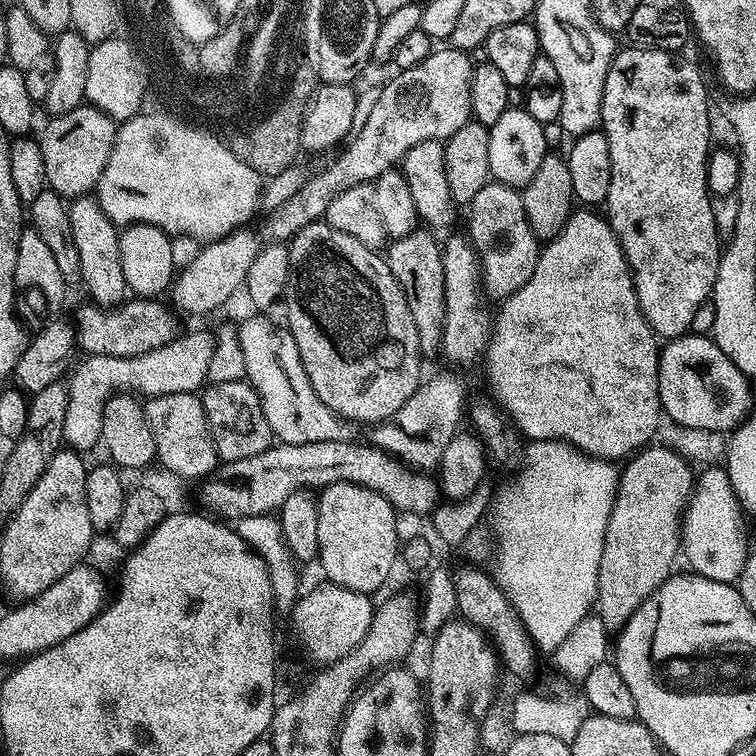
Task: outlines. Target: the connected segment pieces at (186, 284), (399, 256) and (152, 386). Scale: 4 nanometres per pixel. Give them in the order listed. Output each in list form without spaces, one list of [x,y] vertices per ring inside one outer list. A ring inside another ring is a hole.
[[[251,227],[237,228],[217,240],[209,240],[201,247],[198,258],[190,266],[179,269],[170,288],[170,297],[184,312],[192,316],[204,316],[220,308],[236,291],[241,291],[244,279],[250,274],[250,265],[258,251],[256,236]]]
[[[417,230],[405,236],[395,237],[387,245],[386,259],[390,266],[390,274],[398,278],[398,286],[406,294],[406,302],[410,302],[410,314],[414,314],[414,326],[418,326],[418,342],[420,351],[425,357],[441,351],[440,343],[444,333],[444,271],[442,270],[441,241],[435,240],[433,233],[428,230]]]
[[[196,330],[182,336],[177,335],[170,343],[163,344],[156,350],[130,358],[88,356],[68,382],[64,444],[81,454],[87,453],[87,448],[92,448],[95,444],[97,447],[101,443],[102,414],[113,395],[149,399],[162,394],[197,393],[206,382],[214,340],[210,330]]]

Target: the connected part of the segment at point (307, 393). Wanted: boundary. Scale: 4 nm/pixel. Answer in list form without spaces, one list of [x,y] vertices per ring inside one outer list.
[[[252,314],[245,324],[239,325],[242,354],[246,354],[246,380],[253,388],[262,390],[266,422],[273,437],[281,444],[310,444],[334,442],[352,436],[353,425],[341,420],[314,394],[310,378],[302,366],[298,346],[283,323],[275,324],[268,314]]]

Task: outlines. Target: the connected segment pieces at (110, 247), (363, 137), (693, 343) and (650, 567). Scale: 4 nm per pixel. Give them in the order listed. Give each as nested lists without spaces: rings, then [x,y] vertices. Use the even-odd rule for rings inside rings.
[[[92,194],[75,197],[68,204],[68,217],[70,234],[74,234],[74,247],[78,249],[80,284],[88,291],[87,299],[101,308],[115,308],[124,303],[130,293],[126,274],[122,274],[122,254],[118,254],[118,225],[106,218],[106,210]]]
[[[451,46],[437,47],[418,66],[414,66],[405,72],[397,71],[396,77],[385,86],[380,92],[380,97],[372,104],[372,109],[368,112],[368,117],[359,125],[351,143],[347,145],[348,150],[337,158],[334,164],[328,164],[324,170],[317,174],[309,175],[308,180],[294,194],[294,198],[286,198],[282,206],[271,209],[267,213],[268,221],[264,228],[272,235],[271,239],[276,242],[291,241],[306,226],[317,223],[326,214],[330,202],[355,184],[366,184],[375,182],[386,170],[396,168],[403,161],[405,154],[413,146],[418,146],[418,142],[430,142],[431,140],[445,141],[454,134],[454,130],[459,130],[466,126],[472,119],[472,107],[470,106],[470,82],[472,81],[472,69],[474,67],[473,57],[466,52],[459,52],[458,49]]]
[[[685,334],[669,339],[660,352],[658,390],[663,415],[673,424],[698,430],[731,433],[753,409],[749,379],[718,350],[711,335]]]
[[[645,446],[623,465],[620,485],[614,498],[614,510],[606,526],[606,538],[602,546],[602,562],[598,566],[598,594],[596,608],[602,623],[608,630],[619,630],[632,617],[634,610],[658,590],[673,575],[676,555],[682,552],[682,521],[694,493],[693,465],[675,449],[667,446]]]

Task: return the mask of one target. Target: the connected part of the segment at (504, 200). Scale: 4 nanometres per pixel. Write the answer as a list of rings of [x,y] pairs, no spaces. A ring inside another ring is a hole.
[[[489,182],[482,186],[482,190],[478,190],[467,212],[466,230],[482,263],[482,282],[487,295],[503,298],[526,286],[526,282],[530,282],[530,274],[534,274],[534,266],[538,266],[542,244],[537,240],[526,218],[521,189],[511,188],[508,184]]]

